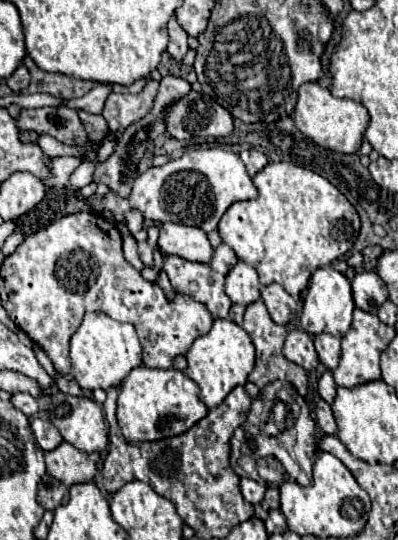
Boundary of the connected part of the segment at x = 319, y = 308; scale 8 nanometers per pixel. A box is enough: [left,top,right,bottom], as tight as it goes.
[300,266,354,338]

